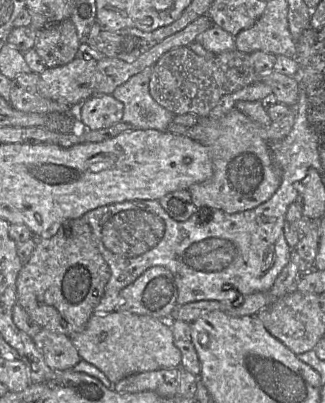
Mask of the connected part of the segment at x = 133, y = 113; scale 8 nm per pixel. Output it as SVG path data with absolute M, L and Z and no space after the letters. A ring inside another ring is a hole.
M145 68L118 86L112 96L124 106L123 122L131 124L135 129L167 132L174 114L161 107L151 97L149 92L151 74L152 68Z

